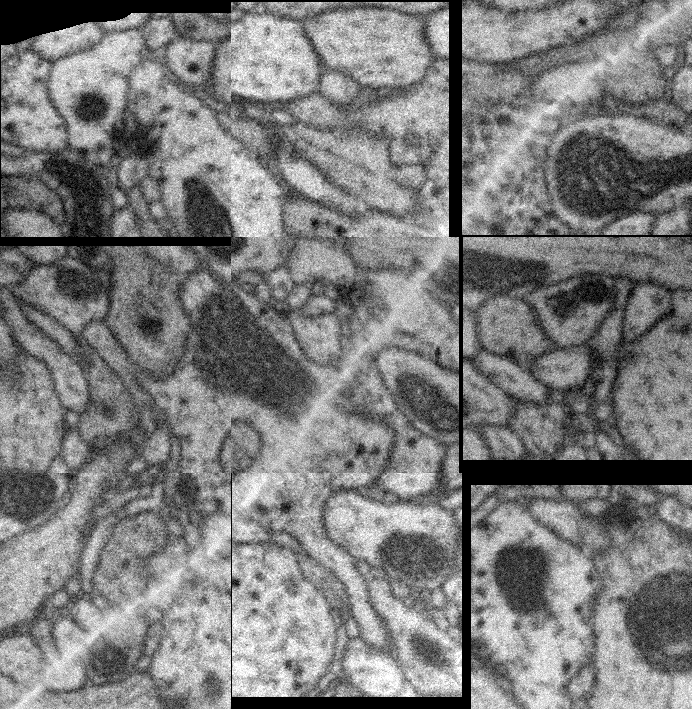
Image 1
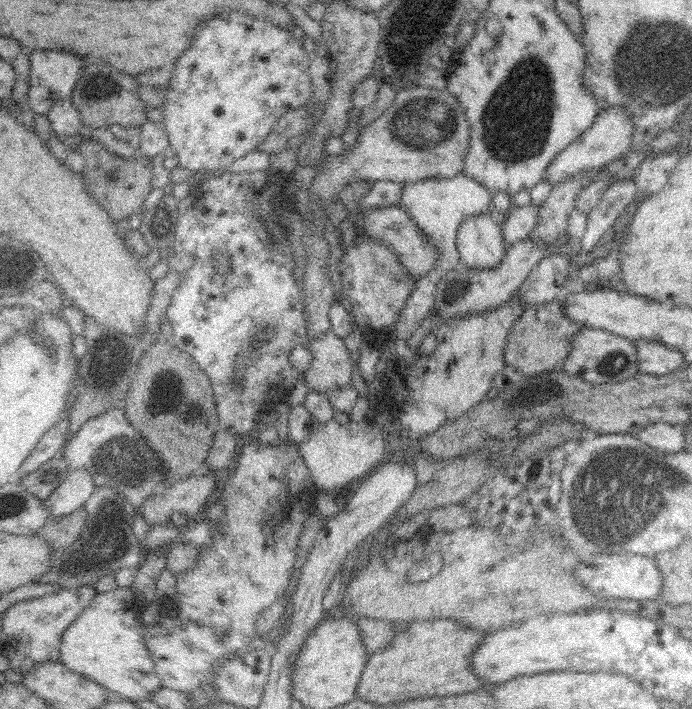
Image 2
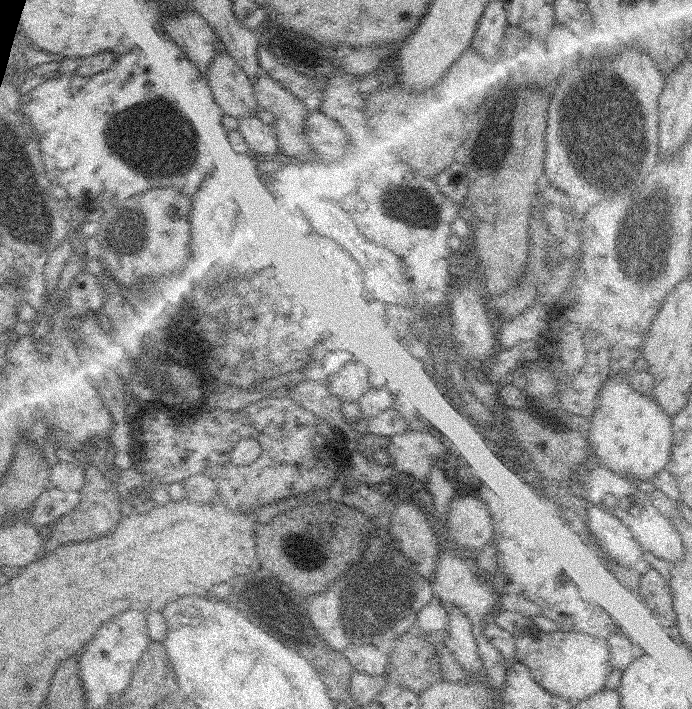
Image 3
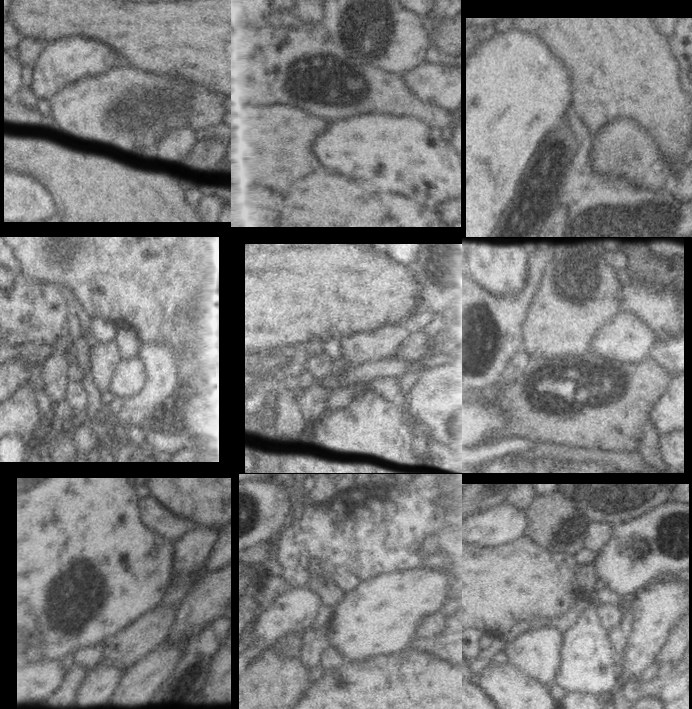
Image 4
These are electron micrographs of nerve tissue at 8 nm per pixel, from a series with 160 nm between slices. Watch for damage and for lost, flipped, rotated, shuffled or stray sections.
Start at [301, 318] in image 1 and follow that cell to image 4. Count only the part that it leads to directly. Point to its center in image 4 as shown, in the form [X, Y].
[105, 359]

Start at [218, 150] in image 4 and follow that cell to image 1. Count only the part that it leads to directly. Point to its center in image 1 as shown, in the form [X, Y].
[121, 568]

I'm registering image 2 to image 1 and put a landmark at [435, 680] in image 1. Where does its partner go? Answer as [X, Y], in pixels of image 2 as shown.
[418, 3]

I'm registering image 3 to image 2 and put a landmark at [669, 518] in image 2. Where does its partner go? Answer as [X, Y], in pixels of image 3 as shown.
[635, 57]

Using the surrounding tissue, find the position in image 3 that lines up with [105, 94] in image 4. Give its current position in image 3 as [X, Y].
[3, 511]

